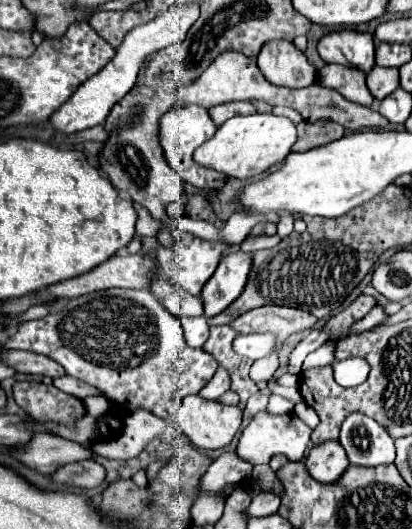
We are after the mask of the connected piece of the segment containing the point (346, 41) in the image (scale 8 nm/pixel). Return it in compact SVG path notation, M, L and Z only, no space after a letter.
M353 29L329 31L317 43L317 51L325 63L337 63L369 71L375 65L375 41L371 33Z

